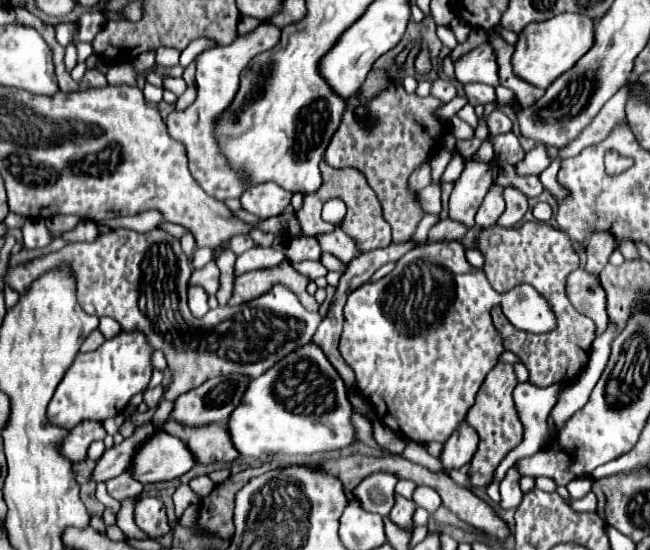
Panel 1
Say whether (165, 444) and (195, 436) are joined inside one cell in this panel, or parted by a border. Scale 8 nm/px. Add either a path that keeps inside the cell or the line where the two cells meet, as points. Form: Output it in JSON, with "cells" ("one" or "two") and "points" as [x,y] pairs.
{"cells":"two","points":[[163,432],[179,437],[184,443],[187,443],[192,453],[196,456],[197,463]]}

